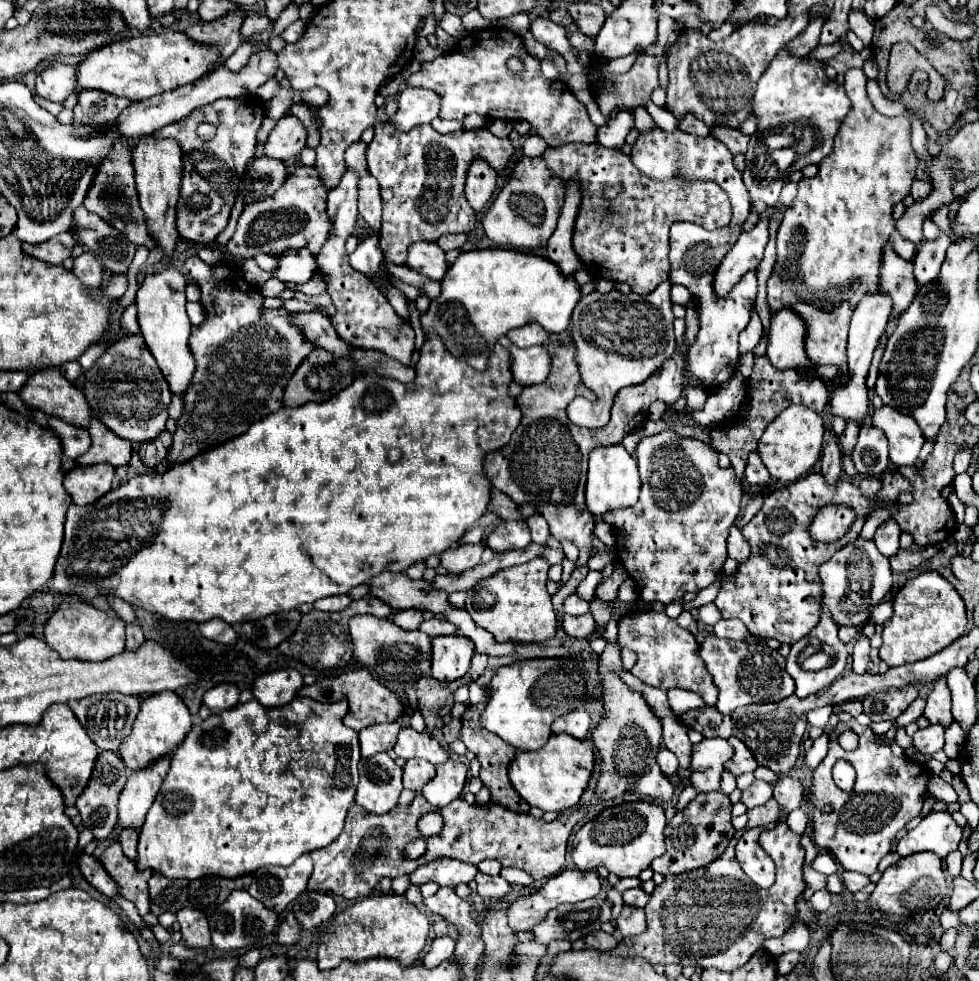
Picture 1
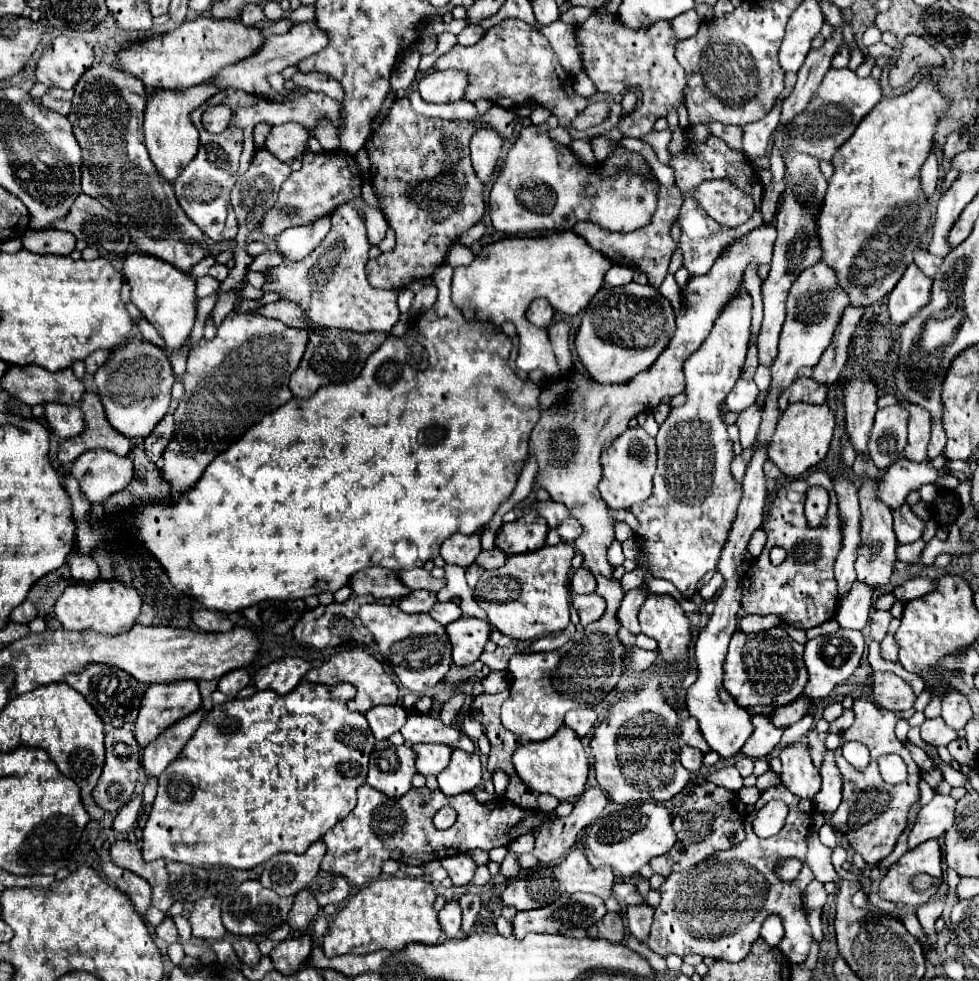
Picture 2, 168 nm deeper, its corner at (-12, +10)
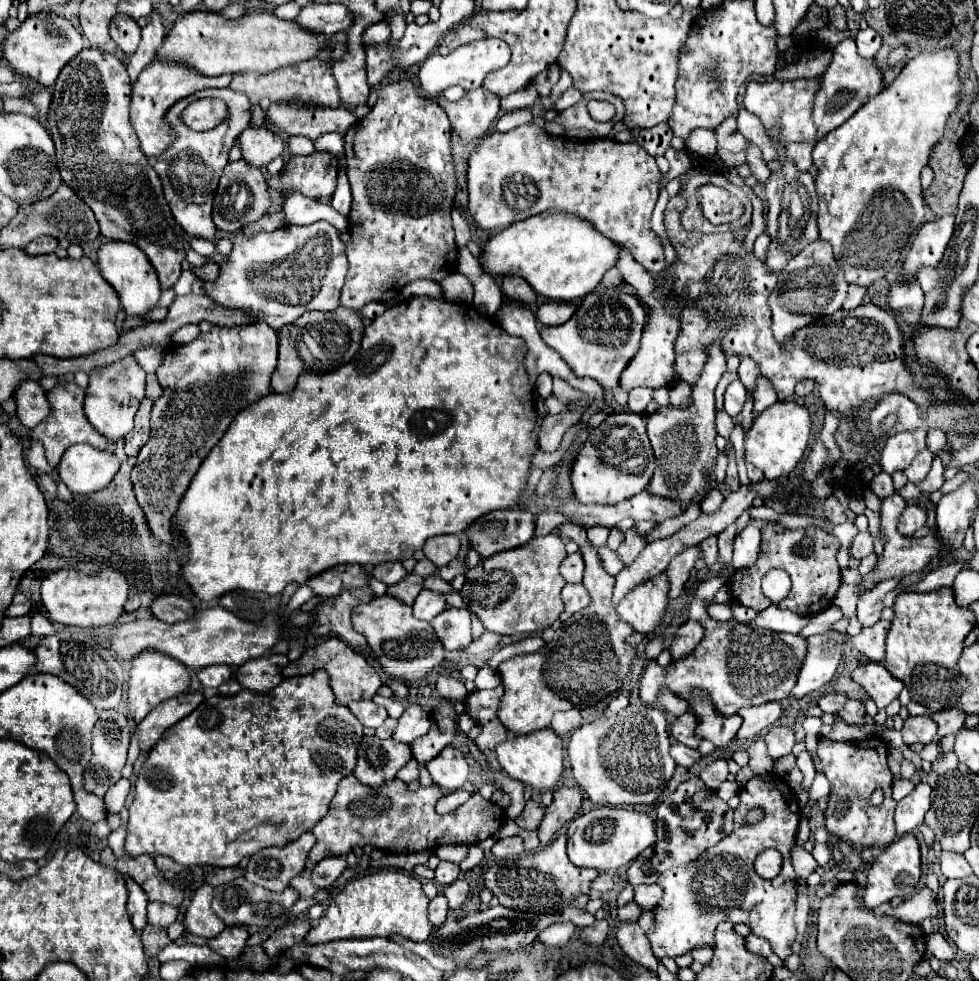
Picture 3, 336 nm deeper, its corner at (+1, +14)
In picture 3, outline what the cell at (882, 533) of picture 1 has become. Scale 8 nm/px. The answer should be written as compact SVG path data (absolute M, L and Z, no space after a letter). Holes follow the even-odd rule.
M909 505L909 507L901 513L901 517L899 517L897 531L899 531L901 535L911 535L911 533L915 533L917 529L921 529L921 527L925 525L925 521L927 521L925 511L919 509L919 507L915 507L915 505Z

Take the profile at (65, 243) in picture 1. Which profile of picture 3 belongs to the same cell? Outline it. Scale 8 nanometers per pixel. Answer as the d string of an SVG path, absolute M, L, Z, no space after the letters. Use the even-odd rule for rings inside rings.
M37 237L33 239L27 247L25 247L25 253L29 255L43 255L43 253L53 253L57 249L59 241L53 239L53 237Z

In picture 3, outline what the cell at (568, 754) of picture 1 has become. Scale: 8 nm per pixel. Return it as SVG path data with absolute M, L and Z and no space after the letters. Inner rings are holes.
M541 729L533 731L529 735L517 735L509 737L505 743L497 747L497 761L501 763L503 771L513 777L523 781L525 785L537 789L537 791L555 791L559 787L559 781L563 779L563 741L553 729Z

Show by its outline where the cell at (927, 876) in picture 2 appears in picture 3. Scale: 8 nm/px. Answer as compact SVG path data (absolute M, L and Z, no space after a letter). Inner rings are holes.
M903 835L889 847L885 847L875 863L867 869L867 887L865 887L865 905L867 907L877 907L881 903L891 901L893 897L903 897L909 899L915 893L915 887L921 877L921 855L919 855L919 843L915 835Z

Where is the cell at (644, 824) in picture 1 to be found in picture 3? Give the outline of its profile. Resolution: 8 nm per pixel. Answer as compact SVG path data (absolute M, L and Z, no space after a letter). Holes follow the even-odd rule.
M599 807L573 819L567 829L567 855L577 867L591 867L597 871L613 871L629 865L643 849L657 841L651 817L637 809Z

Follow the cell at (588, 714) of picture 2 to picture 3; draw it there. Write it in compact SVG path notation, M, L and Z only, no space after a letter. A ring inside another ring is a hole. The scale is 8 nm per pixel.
M569 709L569 711L555 713L555 715L553 715L553 721L551 721L551 729L553 729L557 735L569 735L569 733L573 733L579 725L581 725L581 713L579 713L577 709Z

